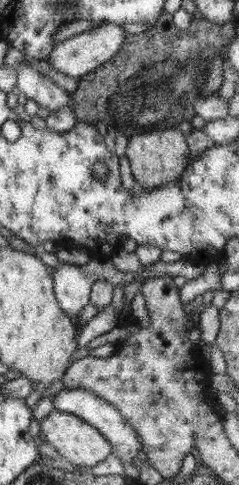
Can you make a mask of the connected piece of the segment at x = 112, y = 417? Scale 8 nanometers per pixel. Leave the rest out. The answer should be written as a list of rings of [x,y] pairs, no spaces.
[[[64,389],[54,396],[53,404],[54,409],[77,415],[86,423],[90,423],[92,427],[96,427],[112,446],[111,454],[121,459],[124,463],[132,463],[134,457],[138,457],[138,453],[142,451],[142,442],[138,438],[138,432],[134,431],[130,423],[124,420],[120,415],[120,410],[94,393],[82,389]]]

